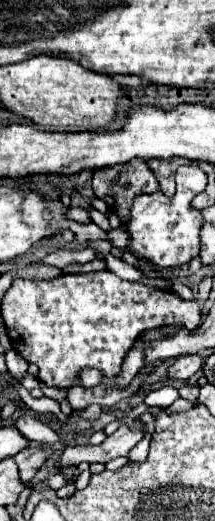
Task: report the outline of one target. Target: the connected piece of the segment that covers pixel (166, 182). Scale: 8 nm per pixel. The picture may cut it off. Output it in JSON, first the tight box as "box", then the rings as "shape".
{"box":[148,158,194,196],"shape":[[[152,158],[148,160],[148,166],[150,170],[156,174],[158,182],[160,182],[160,190],[166,194],[166,196],[174,196],[176,188],[174,188],[174,172],[180,164],[194,164],[186,158],[168,158],[168,160],[160,160],[160,158]]]}

